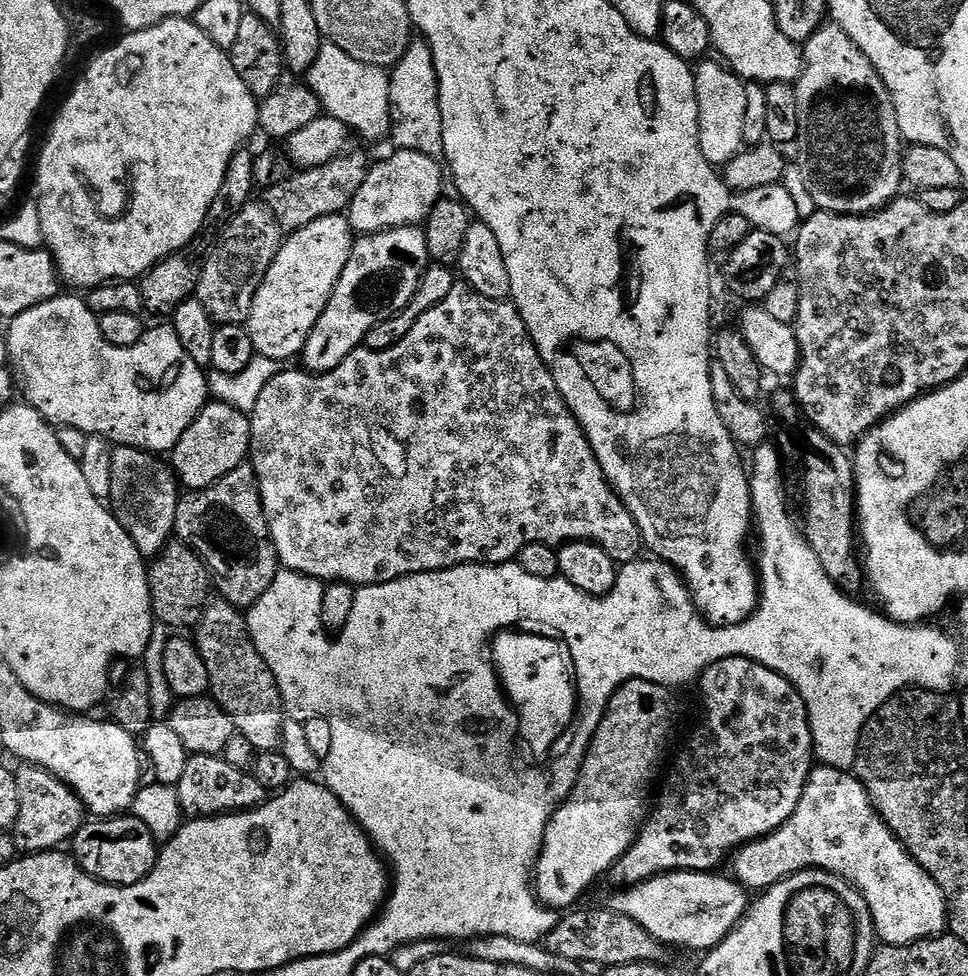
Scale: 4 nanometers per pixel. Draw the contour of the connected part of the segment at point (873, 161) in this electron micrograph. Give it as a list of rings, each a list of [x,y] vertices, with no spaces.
[[[835,22],[825,23],[802,45],[804,73],[796,81],[800,134],[804,153],[798,165],[804,173],[807,197],[821,212],[837,212],[843,216],[867,216],[878,212],[901,195],[904,180],[902,137],[898,114],[894,110],[892,91],[882,82],[878,70],[858,50],[854,38]]]

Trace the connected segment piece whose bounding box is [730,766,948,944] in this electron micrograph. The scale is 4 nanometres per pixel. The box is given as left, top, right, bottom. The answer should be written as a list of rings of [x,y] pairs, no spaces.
[[[813,767],[794,814],[790,814],[790,818],[776,832],[740,845],[731,857],[731,864],[731,875],[746,890],[772,888],[779,880],[811,868],[841,876],[850,887],[860,891],[860,897],[866,902],[872,915],[875,935],[879,939],[881,936],[884,944],[913,944],[919,940],[931,940],[948,927],[948,907],[942,890],[938,890],[938,882],[934,882],[934,878],[930,878],[930,874],[926,874],[926,870],[922,870],[922,866],[914,862],[900,839],[872,809],[870,798],[860,781],[851,771],[843,768]]]

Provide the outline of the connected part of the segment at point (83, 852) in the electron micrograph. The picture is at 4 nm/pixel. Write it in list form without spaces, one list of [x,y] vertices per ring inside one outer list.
[[[133,814],[89,819],[77,830],[70,841],[71,855],[95,880],[103,884],[134,886],[154,870],[158,855],[158,841],[146,826]]]

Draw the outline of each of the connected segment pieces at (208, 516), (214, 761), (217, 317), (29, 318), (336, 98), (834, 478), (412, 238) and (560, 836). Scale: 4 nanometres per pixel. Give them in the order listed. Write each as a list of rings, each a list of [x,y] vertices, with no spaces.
[[[251,463],[240,464],[209,488],[181,495],[175,535],[179,543],[189,544],[203,558],[214,577],[215,591],[235,608],[252,608],[270,590],[270,582],[274,582],[278,571],[276,547]]]
[[[189,755],[186,770],[181,780],[175,784],[183,815],[188,818],[218,816],[226,812],[244,812],[248,808],[257,808],[269,799],[270,794],[253,778],[251,771],[230,766],[223,755]]]
[[[250,202],[223,225],[220,237],[204,257],[204,269],[196,287],[195,299],[200,300],[216,326],[222,324],[247,325],[258,286],[266,278],[286,233],[276,222],[269,205]]]
[[[61,294],[42,302],[38,306],[34,306],[30,310],[26,310],[22,314],[11,317],[8,328],[8,341],[6,347],[8,349],[8,362],[12,365],[12,371],[15,379],[18,381],[18,388],[24,391],[23,399],[29,408],[37,412],[42,419],[48,421],[49,424],[57,429],[72,427],[74,430],[80,430],[89,436],[103,436],[105,440],[112,441],[113,445],[123,446],[126,448],[140,448],[144,452],[155,452],[157,454],[171,453],[177,442],[182,438],[182,434],[186,434],[186,430],[193,424],[195,420],[200,419],[200,413],[208,403],[210,393],[208,390],[207,373],[203,367],[199,366],[190,358],[190,355],[183,349],[182,342],[179,341],[178,334],[172,326],[166,328],[149,327],[145,331],[144,336],[136,345],[129,348],[119,348],[112,346],[106,342],[106,338],[102,336],[100,322],[97,316],[88,308],[87,299],[78,297],[76,294]]]
[[[324,42],[314,66],[306,73],[306,83],[318,94],[323,111],[344,123],[357,137],[387,141],[392,134],[388,77],[385,69],[358,62],[358,58],[350,58],[338,45]]]
[[[812,434],[809,438],[808,444],[812,447],[812,453],[804,460],[804,524],[802,520],[802,531],[805,538],[808,540],[808,544],[814,550],[814,554],[818,554],[818,562],[822,562],[822,566],[826,570],[826,574],[838,585],[841,590],[847,590],[849,593],[856,594],[859,590],[860,584],[865,583],[866,573],[862,567],[861,557],[858,555],[858,521],[856,519],[856,469],[854,467],[854,460],[851,455],[848,456],[841,445],[836,444],[833,440],[829,440],[827,436],[823,434]]]
[[[423,227],[388,228],[384,232],[361,235],[353,243],[346,270],[342,270],[342,278],[338,278],[334,294],[306,342],[302,353],[303,367],[315,373],[329,372],[337,368],[354,349],[363,345],[366,334],[370,334],[370,330],[374,330],[378,322],[386,322],[386,318],[406,310],[406,302],[414,298],[424,271],[429,267],[428,240],[424,237]]]
[[[627,680],[610,698],[608,709],[604,711],[602,722],[584,755],[580,777],[576,779],[572,793],[556,809],[544,831],[544,841],[534,869],[534,891],[536,899],[548,908],[568,910],[579,905],[576,903],[583,898],[584,891],[603,872],[604,875],[611,873],[612,867],[619,862],[622,854],[626,854],[626,850],[630,850],[630,846],[640,835],[640,829],[648,819],[650,801],[653,799],[658,777],[665,767],[664,755],[668,752],[668,739],[676,724],[676,704],[672,701],[672,696],[673,689],[663,688],[661,684],[649,680]]]

